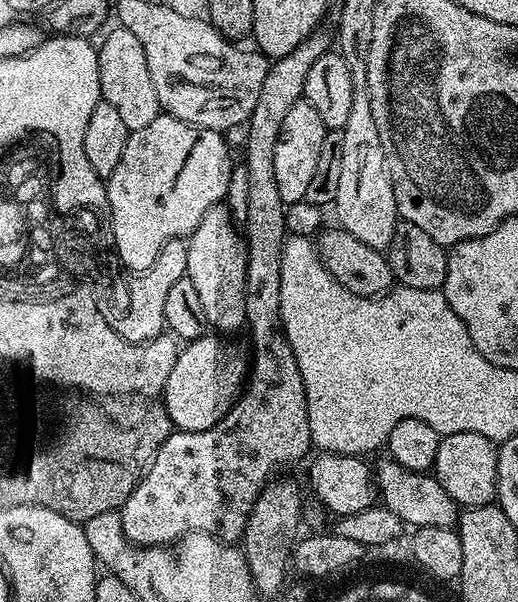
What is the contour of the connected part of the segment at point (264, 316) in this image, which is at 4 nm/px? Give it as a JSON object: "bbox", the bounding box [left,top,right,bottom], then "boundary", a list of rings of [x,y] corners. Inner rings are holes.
{"bbox":[118,31,330,547],"boundary":[[[317,31],[308,37],[302,43],[298,43],[298,47],[294,47],[294,51],[290,51],[290,55],[282,55],[275,58],[271,62],[266,79],[263,80],[262,89],[258,91],[258,103],[254,106],[254,111],[248,117],[246,122],[246,130],[248,135],[244,139],[244,161],[242,161],[242,168],[246,171],[246,215],[242,219],[242,237],[246,242],[248,251],[248,258],[246,259],[246,319],[244,320],[246,326],[246,334],[252,340],[252,357],[250,353],[250,376],[247,378],[246,384],[236,402],[230,407],[230,411],[226,411],[226,415],[218,423],[214,423],[214,427],[210,427],[206,431],[186,431],[185,433],[173,431],[165,442],[162,443],[160,449],[156,453],[147,470],[140,481],[134,487],[134,491],[128,496],[124,504],[120,506],[118,512],[120,515],[120,526],[126,535],[128,542],[141,547],[150,545],[162,545],[165,547],[171,546],[173,543],[185,537],[187,533],[195,533],[197,531],[202,533],[211,533],[213,537],[225,542],[236,543],[243,538],[244,528],[247,525],[247,517],[251,513],[251,508],[254,507],[255,500],[258,499],[259,493],[262,492],[265,485],[269,482],[273,475],[279,474],[279,469],[284,469],[287,465],[292,465],[295,461],[300,461],[304,457],[304,452],[307,449],[313,448],[312,436],[310,435],[310,423],[308,422],[308,396],[304,390],[302,383],[302,371],[298,371],[298,359],[294,359],[294,351],[290,347],[290,343],[284,334],[282,327],[282,319],[280,318],[280,283],[282,281],[282,251],[284,250],[284,242],[286,240],[286,230],[284,227],[284,211],[285,203],[278,195],[278,183],[274,180],[274,147],[278,143],[278,131],[282,131],[282,119],[286,119],[286,115],[290,112],[290,107],[294,107],[294,103],[298,103],[304,96],[304,88],[306,87],[306,75],[310,72],[310,67],[314,67],[321,55],[329,52],[330,37]]]}

